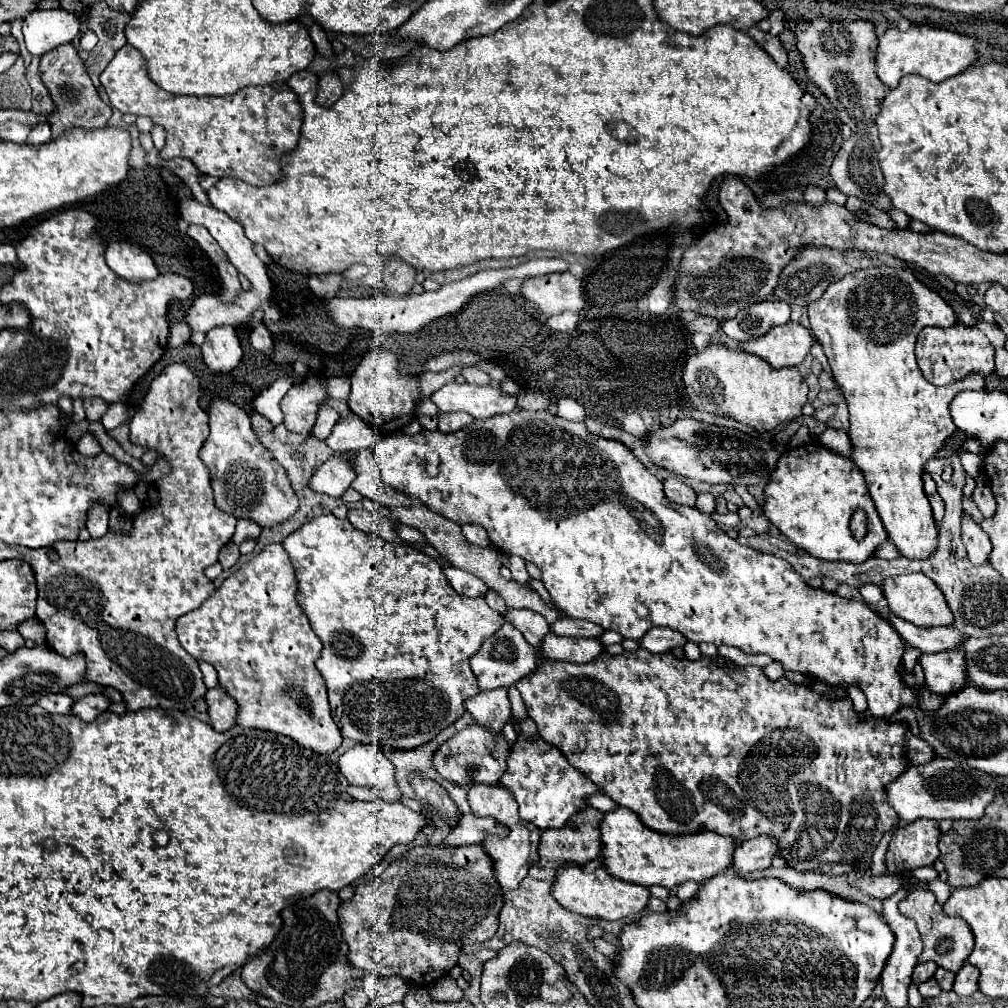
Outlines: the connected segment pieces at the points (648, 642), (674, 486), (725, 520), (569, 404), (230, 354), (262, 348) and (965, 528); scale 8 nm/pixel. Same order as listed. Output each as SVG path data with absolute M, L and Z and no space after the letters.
M654 627L642 637L640 645L650 653L666 653L676 647L684 647L686 641L688 639L680 631L670 631L668 627Z
M670 477L664 481L664 493L670 501L678 503L678 505L688 505L694 507L696 505L696 493L692 487L688 487L682 479L678 477Z
M714 513L712 519L714 519L718 525L726 525L726 527L738 527L738 525L740 525L740 515L738 515L738 513L726 513L726 515Z
M560 399L558 415L566 421L582 421L586 417L584 407L580 403L576 403L574 399Z
M222 325L222 327L214 327L206 333L206 341L202 343L202 359L206 363L206 367L212 371L212 373L230 373L234 371L240 361L242 361L242 347L240 347L240 341L236 337L236 331L232 325Z
M258 325L252 329L250 333L250 343L256 351L264 353L264 355L274 355L274 345L272 345L272 337L268 333L268 329L264 325Z
M966 513L962 515L962 543L974 565L982 565L988 561L988 555L992 551L990 539L984 535L982 527Z

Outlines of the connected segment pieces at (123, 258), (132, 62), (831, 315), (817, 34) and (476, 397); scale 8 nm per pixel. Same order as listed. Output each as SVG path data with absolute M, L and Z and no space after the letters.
M116 241L108 245L106 251L108 267L128 283L144 283L158 277L158 269L152 257L136 245L126 241Z
M124 45L100 75L110 105L122 113L146 115L168 133L160 157L190 159L202 175L238 177L250 185L268 185L280 177L278 155L296 145L302 125L298 95L288 83L246 87L226 97L184 97L158 87L148 71L146 59L136 47Z
M882 265L854 271L832 283L820 299L808 305L808 317L810 329L822 343L834 373L834 381L842 389L846 405L850 409L848 437L852 443L852 461L862 469L868 481L868 489L884 523L884 529L902 557L910 561L928 559L938 547L938 527L932 517L930 503L922 491L924 463L934 453L938 453L954 435L954 423L946 415L954 395L964 389L984 389L982 373L970 373L956 383L936 387L924 379L922 371L916 365L914 343L918 333L924 327L954 327L954 311L938 293L922 285L912 275L912 271Z
M824 17L804 23L804 61L808 63L808 77L826 93L832 105L840 111L842 123L850 125L852 135L836 153L830 175L836 187L844 195L854 195L882 211L892 207L888 195L884 193L884 177L878 165L878 131L876 115L878 101L886 97L886 87L874 71L874 51L878 47L878 37L870 21L830 21Z
M446 383L430 397L432 403L436 403L440 413L454 413L464 411L470 413L474 419L488 419L494 415L510 413L516 409L516 397L504 395L498 385L458 385L458 383Z

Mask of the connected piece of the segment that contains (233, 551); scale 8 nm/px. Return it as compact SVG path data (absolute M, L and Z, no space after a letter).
M230 541L230 543L226 543L222 549L220 549L220 565L224 567L224 569L230 569L234 563L236 563L236 559L240 557L240 551L238 551L238 545L234 543L234 541Z

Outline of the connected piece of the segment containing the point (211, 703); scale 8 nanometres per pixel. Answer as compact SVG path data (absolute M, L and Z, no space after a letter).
M222 687L208 689L204 695L204 701L208 703L208 717L216 731L226 731L234 725L234 717L236 717L234 707L236 705L232 699L228 699L228 695Z

